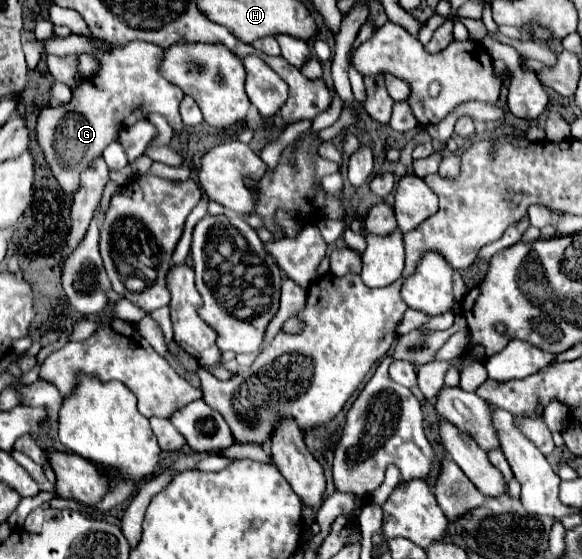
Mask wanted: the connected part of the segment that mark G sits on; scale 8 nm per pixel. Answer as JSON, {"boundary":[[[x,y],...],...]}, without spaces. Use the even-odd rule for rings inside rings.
{"boundary":[[[68,36],[58,40],[42,40],[46,54],[64,56],[64,52],[86,52],[96,54],[100,58],[100,74],[94,78],[86,78],[78,90],[74,90],[74,98],[64,108],[44,108],[38,116],[36,136],[42,146],[46,160],[60,184],[60,188],[74,196],[80,172],[84,166],[92,162],[92,158],[102,156],[104,148],[118,138],[116,126],[130,128],[134,122],[146,118],[150,112],[160,112],[168,118],[176,132],[182,132],[180,124],[180,102],[184,93],[178,86],[168,84],[168,80],[160,74],[160,60],[164,58],[164,48],[148,42],[134,40],[124,48],[110,48],[112,52],[100,52],[92,46],[88,38]]]}

